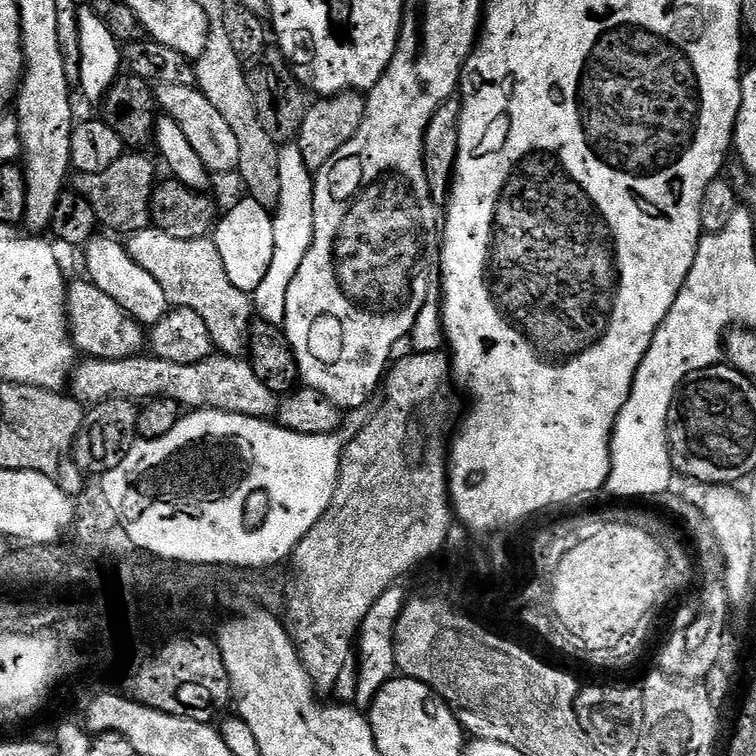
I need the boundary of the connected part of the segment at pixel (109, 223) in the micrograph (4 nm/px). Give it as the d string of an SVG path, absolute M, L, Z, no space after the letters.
M132 150L120 156L114 166L106 166L101 172L76 172L71 177L71 187L90 206L94 206L94 214L101 225L104 224L109 233L131 234L149 227L152 224L152 191L158 183L156 168L148 154Z

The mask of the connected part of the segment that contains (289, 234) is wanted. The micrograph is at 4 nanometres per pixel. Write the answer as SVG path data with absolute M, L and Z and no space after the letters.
M289 142L280 148L278 158L278 178L280 179L280 202L274 209L272 225L274 226L274 258L270 258L270 270L266 270L266 278L262 278L262 286L254 293L254 312L268 324L283 325L286 318L286 290L290 290L290 282L294 274L298 274L298 266L302 266L302 258L306 258L306 250L314 242L314 183L313 173L306 166L300 153L300 145Z

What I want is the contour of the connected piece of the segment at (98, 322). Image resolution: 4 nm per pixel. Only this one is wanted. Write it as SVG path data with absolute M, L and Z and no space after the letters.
M81 278L67 285L68 290L68 326L72 343L77 351L85 357L97 360L128 360L132 356L143 353L146 348L146 332L137 320L110 294L102 294L98 286L94 286L91 280Z

